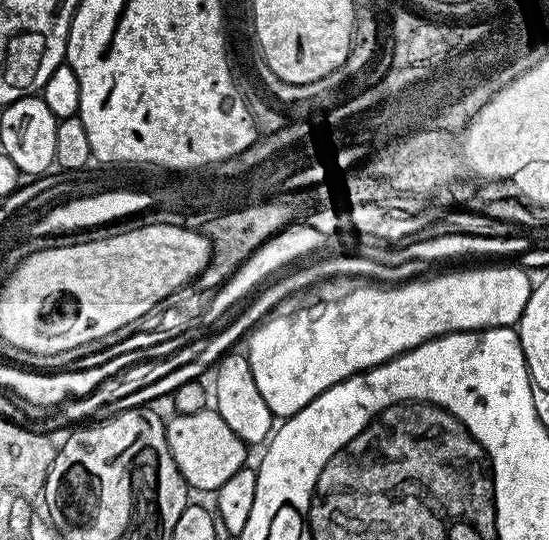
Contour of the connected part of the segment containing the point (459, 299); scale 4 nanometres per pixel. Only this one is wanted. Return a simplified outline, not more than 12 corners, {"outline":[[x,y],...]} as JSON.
{"outline":[[532,278],[360,284],[248,335],[275,419],[433,338],[517,327]]}

